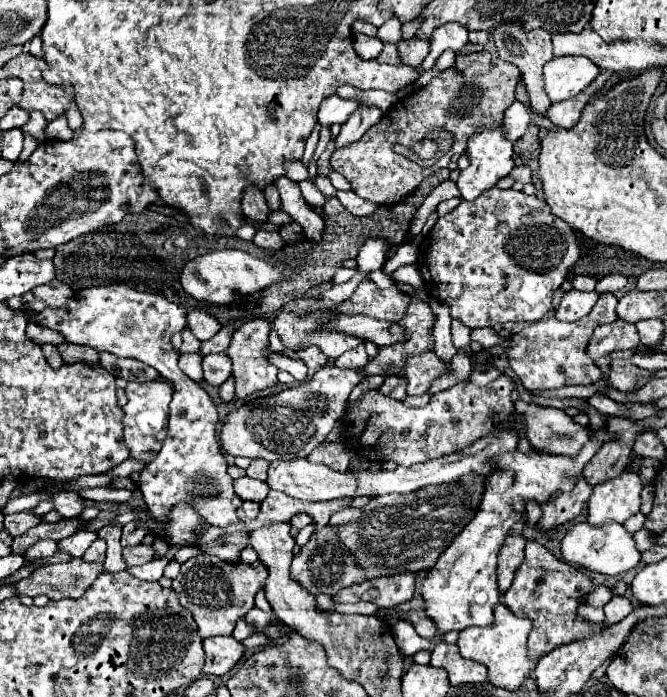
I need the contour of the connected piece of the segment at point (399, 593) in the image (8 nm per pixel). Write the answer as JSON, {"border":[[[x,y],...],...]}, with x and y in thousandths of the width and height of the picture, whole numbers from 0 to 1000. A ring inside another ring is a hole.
{"border":[[[600,821],[591,826],[576,826],[564,832],[549,832],[513,844],[501,855],[501,864],[558,864],[567,872],[591,872],[603,864],[612,864],[621,855],[621,821]]]}

